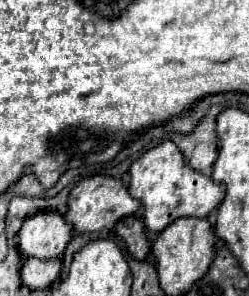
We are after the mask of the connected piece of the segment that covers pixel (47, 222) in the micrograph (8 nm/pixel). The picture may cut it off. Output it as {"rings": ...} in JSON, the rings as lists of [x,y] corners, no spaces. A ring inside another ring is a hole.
{"rings":[[[39,211],[29,217],[19,231],[19,251],[23,257],[59,257],[71,241],[73,225],[57,211]]]}

